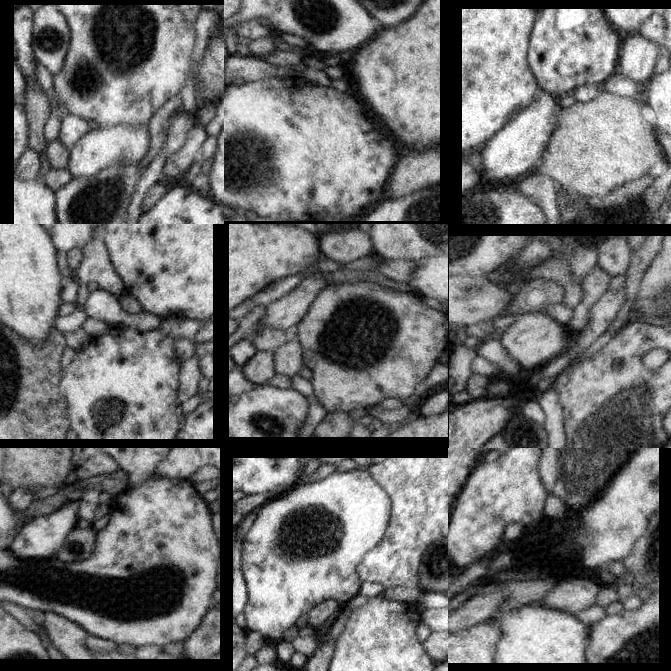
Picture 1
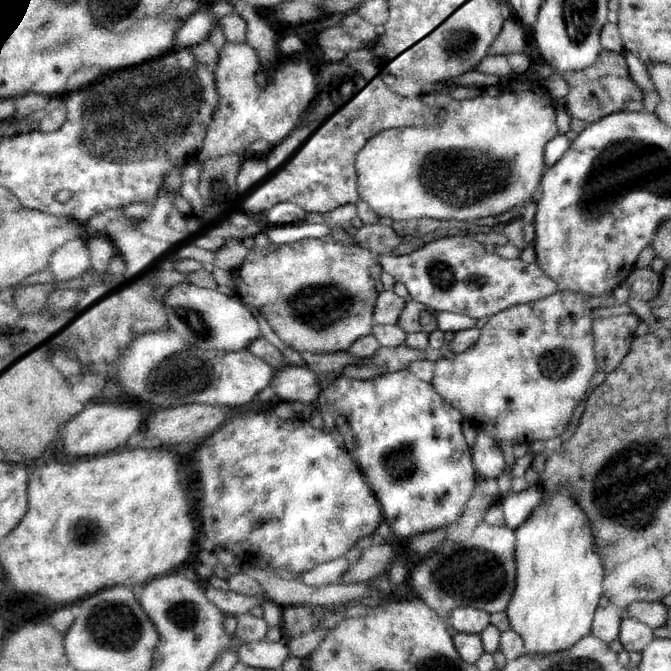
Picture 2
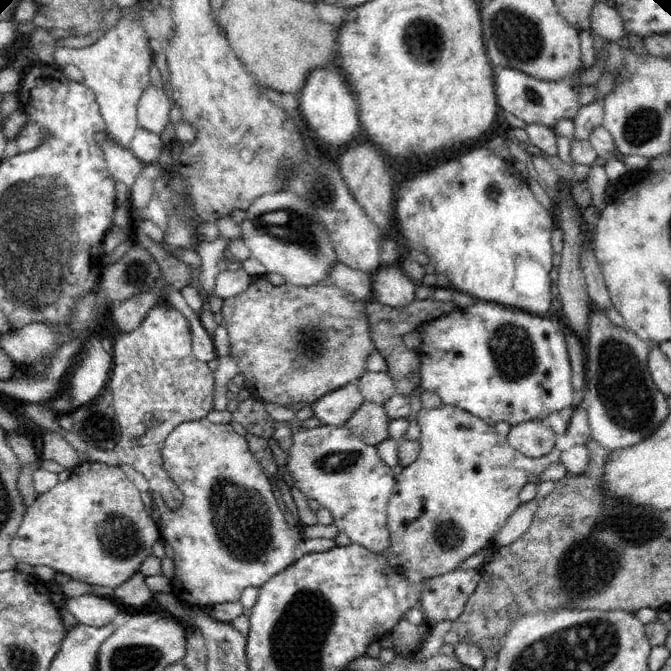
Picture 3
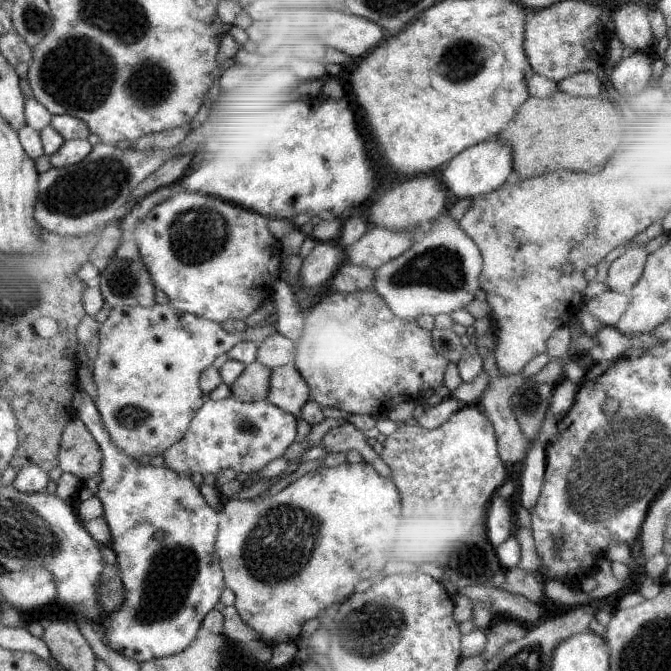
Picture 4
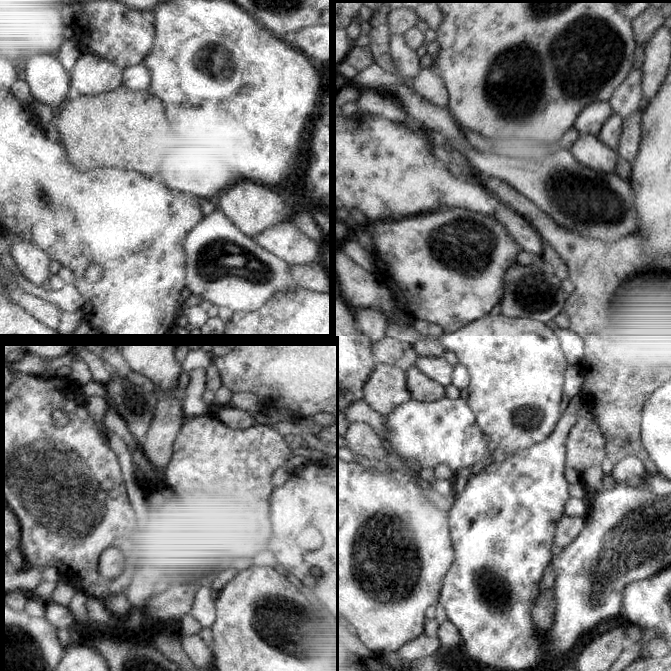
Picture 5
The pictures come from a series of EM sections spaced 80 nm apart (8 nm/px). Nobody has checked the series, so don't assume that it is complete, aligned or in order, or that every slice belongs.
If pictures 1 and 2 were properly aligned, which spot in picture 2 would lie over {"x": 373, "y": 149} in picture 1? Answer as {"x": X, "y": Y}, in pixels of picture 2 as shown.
{"x": 207, "y": 466}

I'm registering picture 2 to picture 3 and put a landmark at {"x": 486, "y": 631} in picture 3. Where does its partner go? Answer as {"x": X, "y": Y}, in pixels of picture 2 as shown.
{"x": 655, "y": 368}

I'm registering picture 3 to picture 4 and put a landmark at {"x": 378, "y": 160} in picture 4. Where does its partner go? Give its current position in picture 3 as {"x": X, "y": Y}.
{"x": 422, "y": 177}

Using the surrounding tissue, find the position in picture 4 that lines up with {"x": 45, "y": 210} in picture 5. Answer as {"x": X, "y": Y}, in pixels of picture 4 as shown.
{"x": 624, "y": 206}

